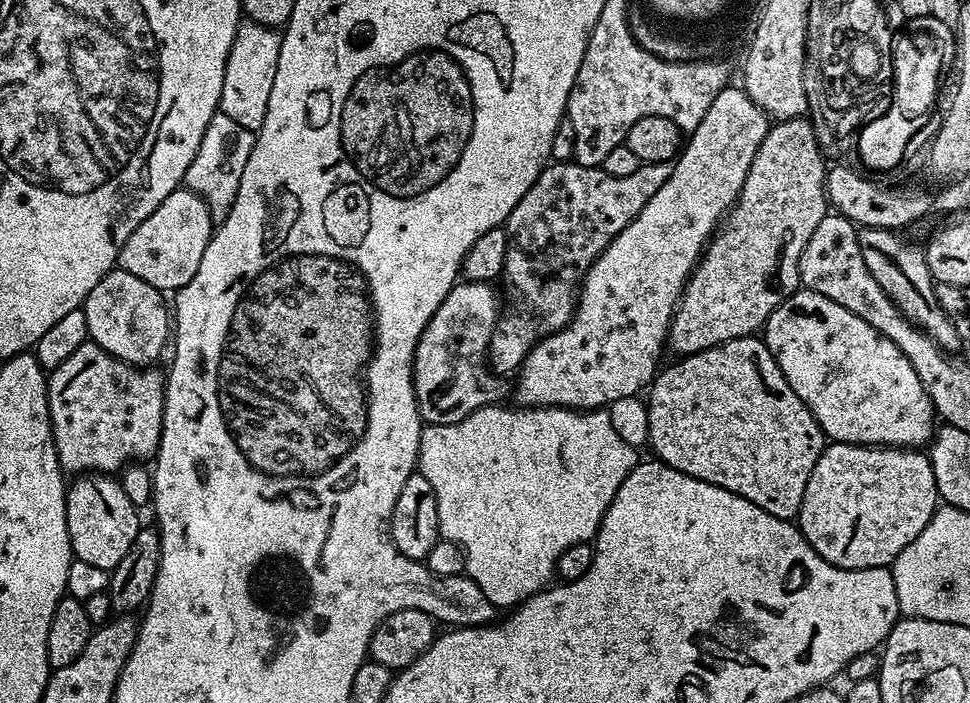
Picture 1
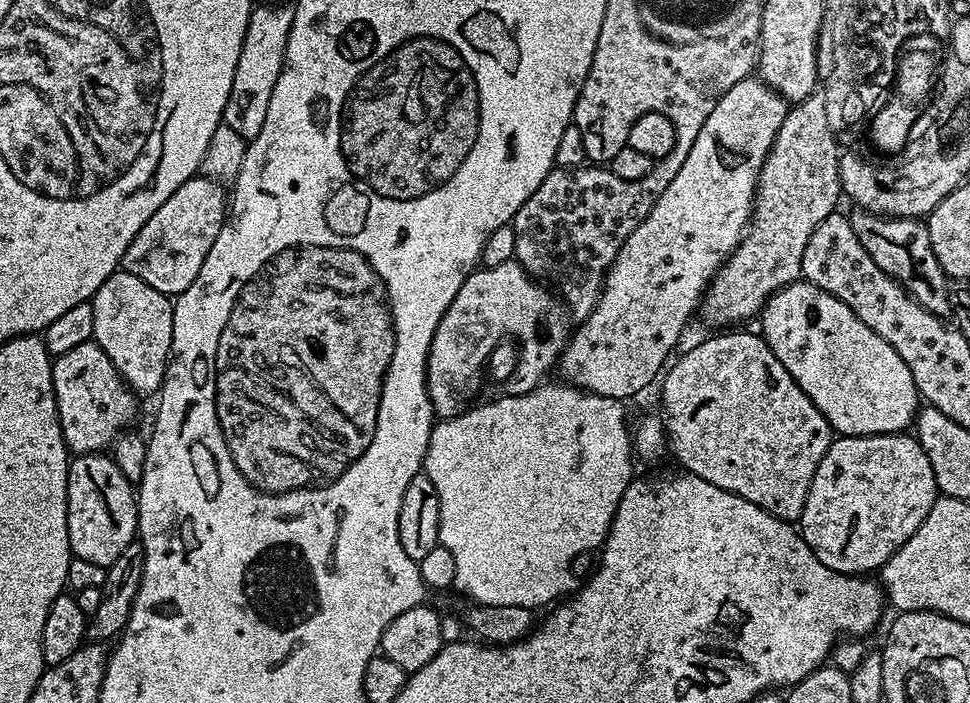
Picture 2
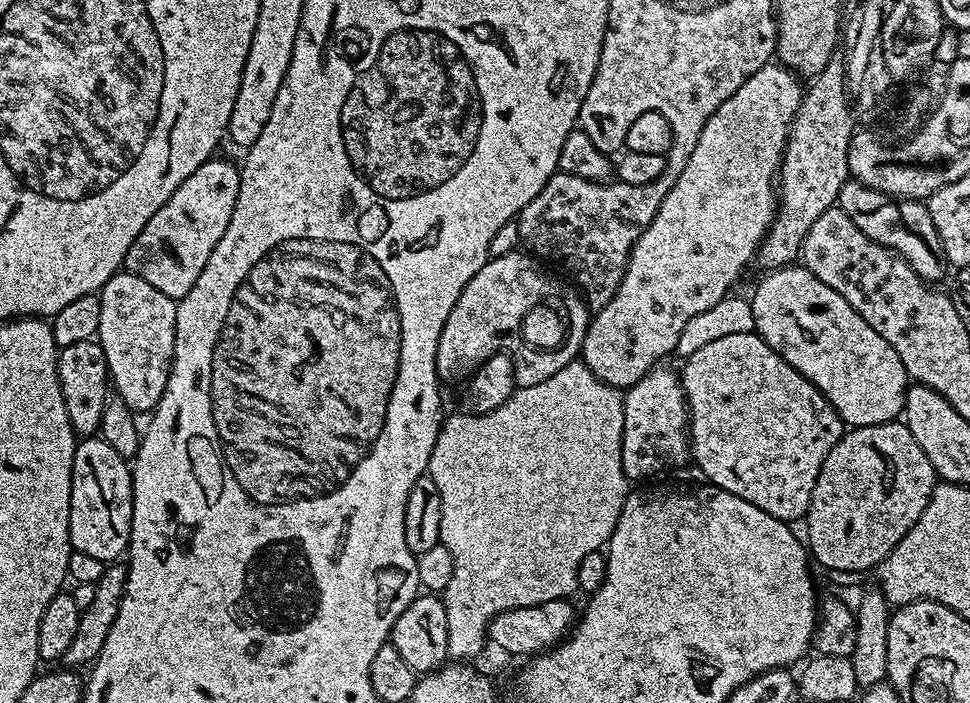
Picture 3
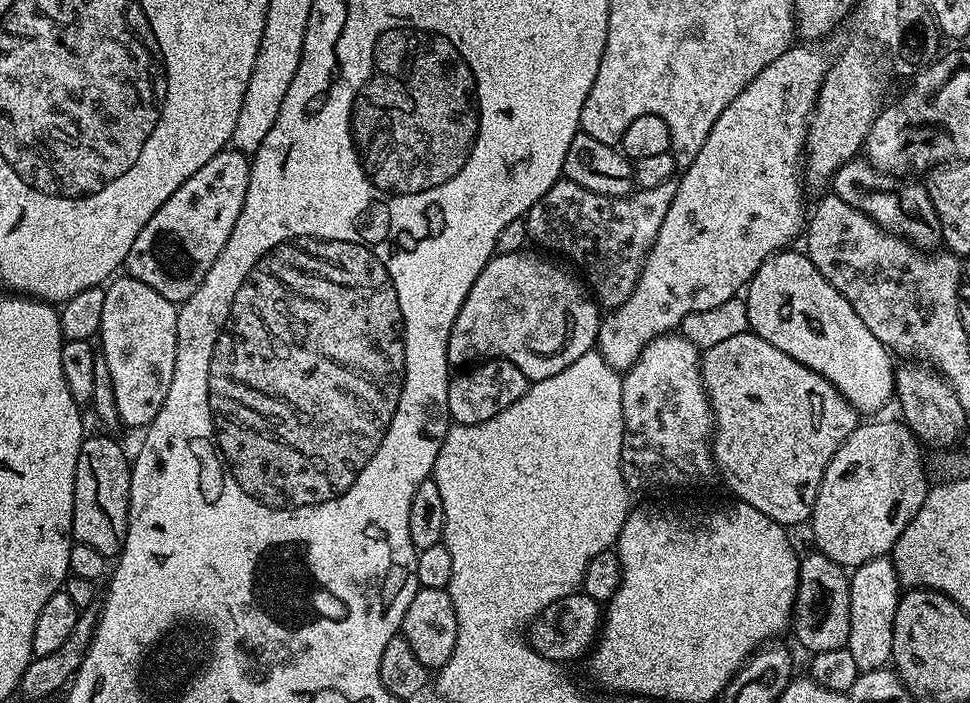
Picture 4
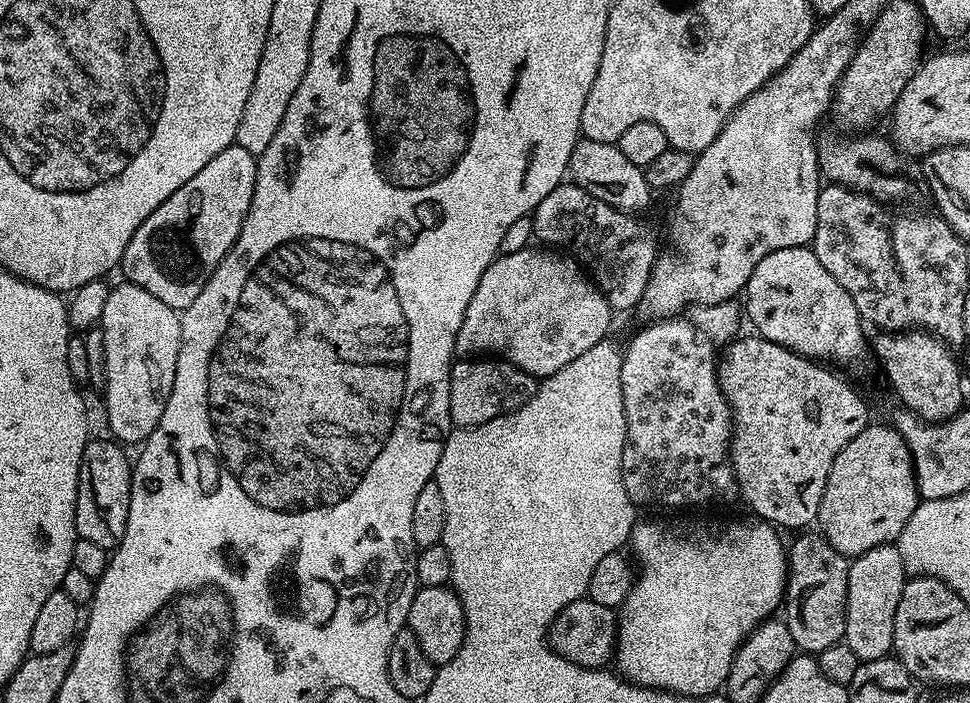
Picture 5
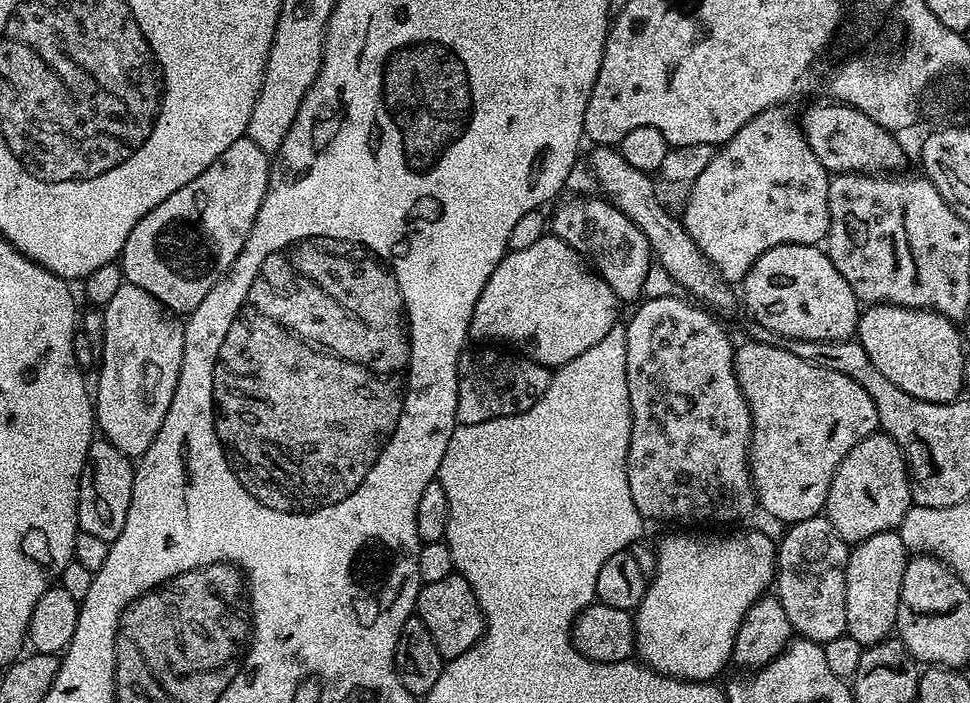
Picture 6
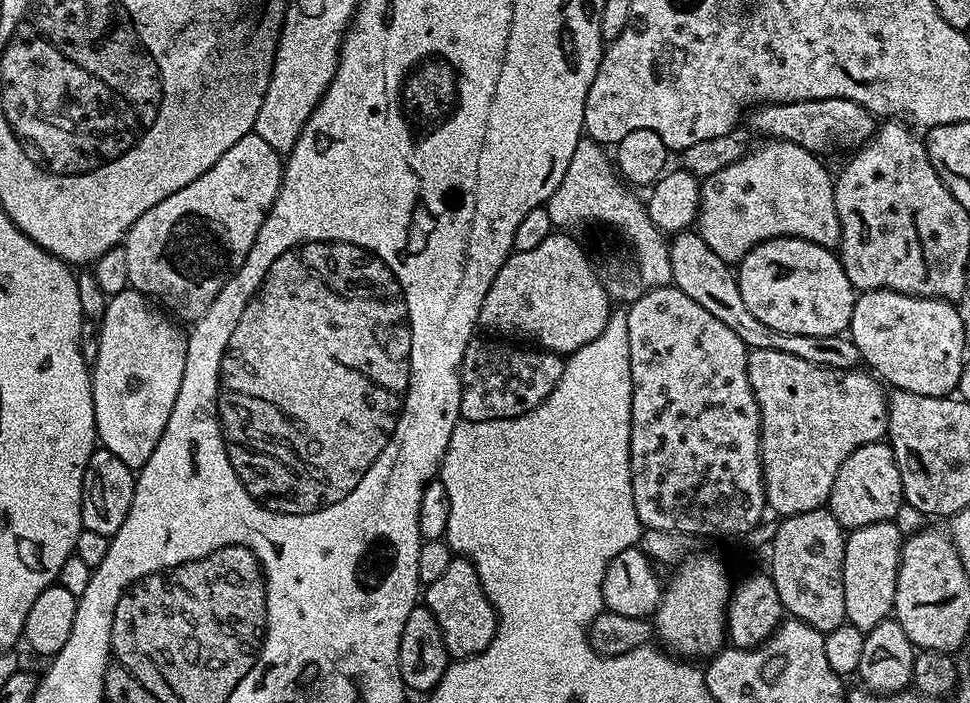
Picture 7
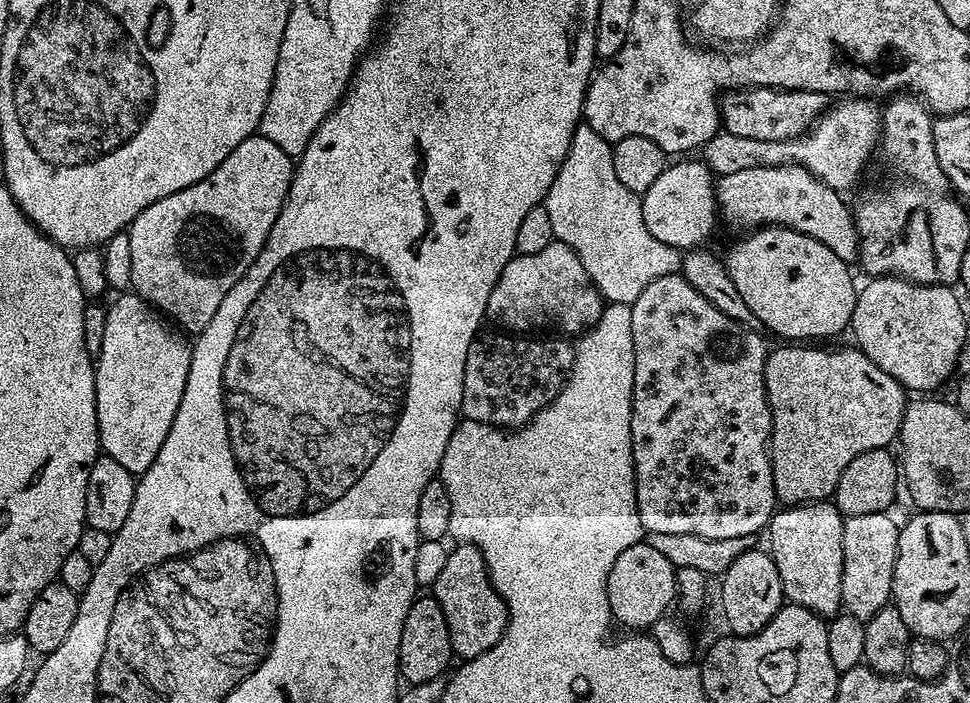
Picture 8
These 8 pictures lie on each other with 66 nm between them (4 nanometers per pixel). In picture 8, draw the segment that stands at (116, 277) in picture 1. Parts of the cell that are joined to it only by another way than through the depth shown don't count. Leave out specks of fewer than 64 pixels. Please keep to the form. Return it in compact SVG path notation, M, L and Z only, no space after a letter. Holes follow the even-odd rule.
M120 294L116 298L112 305L107 305L106 334L102 334L102 350L94 360L96 417L103 455L139 474L158 458L158 450L162 450L162 442L166 442L166 434L174 426L174 414L178 414L178 402L182 402L182 390L186 390L186 378L190 374L192 344L184 341L185 337L141 296Z

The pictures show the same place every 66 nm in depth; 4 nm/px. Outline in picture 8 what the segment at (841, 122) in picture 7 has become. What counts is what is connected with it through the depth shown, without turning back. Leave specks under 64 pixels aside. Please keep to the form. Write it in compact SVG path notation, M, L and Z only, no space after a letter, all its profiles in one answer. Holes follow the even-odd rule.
M734 88L725 91L719 97L718 103L723 131L738 134L741 138L758 138L758 142L778 142L804 135L819 120L821 114L828 111L830 96L826 92L786 90L785 88Z

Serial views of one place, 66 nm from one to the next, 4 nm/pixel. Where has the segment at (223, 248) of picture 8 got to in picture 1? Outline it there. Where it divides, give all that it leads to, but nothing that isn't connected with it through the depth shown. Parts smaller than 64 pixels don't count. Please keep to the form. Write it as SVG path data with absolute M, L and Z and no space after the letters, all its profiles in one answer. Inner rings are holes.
M181 186L161 202L150 218L141 222L130 238L126 238L116 259L117 265L126 270L126 274L150 282L159 292L175 293L194 278L202 263L202 254L206 254L206 246L212 241L213 231L214 221L206 201Z

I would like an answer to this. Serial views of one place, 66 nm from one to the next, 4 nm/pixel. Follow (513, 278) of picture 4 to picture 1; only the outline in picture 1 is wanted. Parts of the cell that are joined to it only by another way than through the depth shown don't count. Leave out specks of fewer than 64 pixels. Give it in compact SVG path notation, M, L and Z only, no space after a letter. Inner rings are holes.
M458 282L422 330L412 355L412 385L425 425L462 422L478 409L495 405L504 392L500 385L503 383L486 363L490 334L502 311L502 303L492 288L491 283Z

